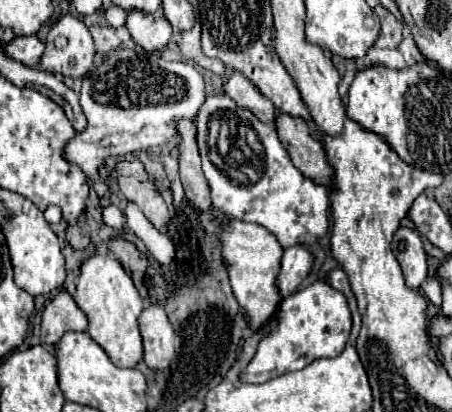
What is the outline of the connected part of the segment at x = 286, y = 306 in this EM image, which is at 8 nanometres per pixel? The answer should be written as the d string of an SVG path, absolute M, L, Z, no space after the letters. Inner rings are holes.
M318 279L314 285L296 291L286 297L276 313L276 325L266 337L258 343L254 359L242 369L240 377L246 383L266 383L278 375L304 369L310 361L338 357L346 347L346 337L350 337L352 317L346 303L346 297L332 289L324 279Z

